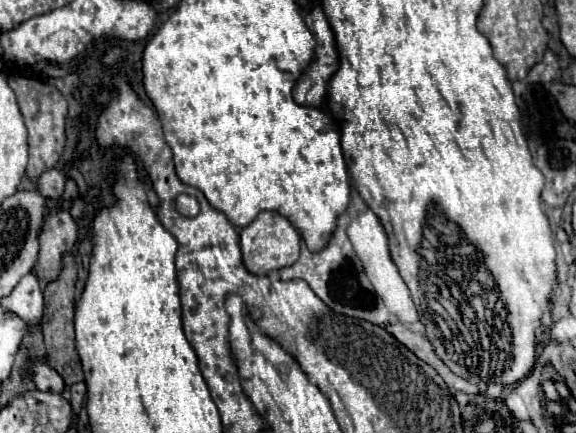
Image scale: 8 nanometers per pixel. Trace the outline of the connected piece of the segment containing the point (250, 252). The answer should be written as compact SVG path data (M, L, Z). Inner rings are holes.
M261 211L251 225L241 231L241 253L243 263L253 275L267 275L269 271L277 271L289 267L299 257L299 233L293 229L289 219L281 217L275 211Z

